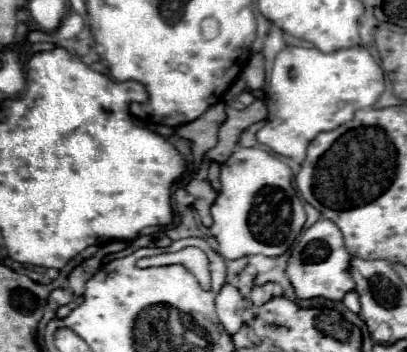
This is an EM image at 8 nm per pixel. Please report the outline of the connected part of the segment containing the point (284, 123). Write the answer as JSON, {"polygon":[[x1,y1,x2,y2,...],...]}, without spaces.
{"polygon":[[286,46,274,60,270,74,270,88,266,96,268,118,258,130,258,142,280,156,304,160,306,146,326,130,350,122,354,112,376,104,384,90,384,74,370,52,362,46,342,48,330,54,318,48]]}

